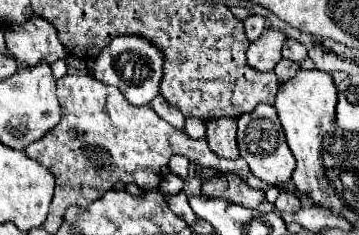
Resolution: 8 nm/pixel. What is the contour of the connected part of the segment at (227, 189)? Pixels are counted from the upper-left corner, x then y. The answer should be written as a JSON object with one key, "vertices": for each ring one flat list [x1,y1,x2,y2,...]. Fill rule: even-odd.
{"vertices":[[218,174,214,178,208,178,202,182,202,194,210,198,224,198,234,204,258,210,258,212,268,212,274,210,274,206,264,198,262,190,248,188,238,176,234,174]]}

